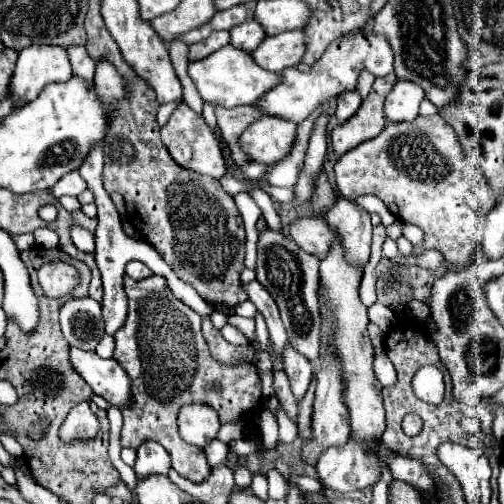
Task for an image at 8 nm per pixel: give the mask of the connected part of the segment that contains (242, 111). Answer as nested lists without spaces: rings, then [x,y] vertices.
[[[215,106],[215,116],[217,116],[217,126],[223,132],[223,138],[231,148],[233,160],[237,164],[249,164],[251,158],[243,152],[239,138],[243,134],[243,130],[247,130],[253,122],[257,122],[263,116],[263,110],[255,108],[255,106],[239,106],[239,108]]]

